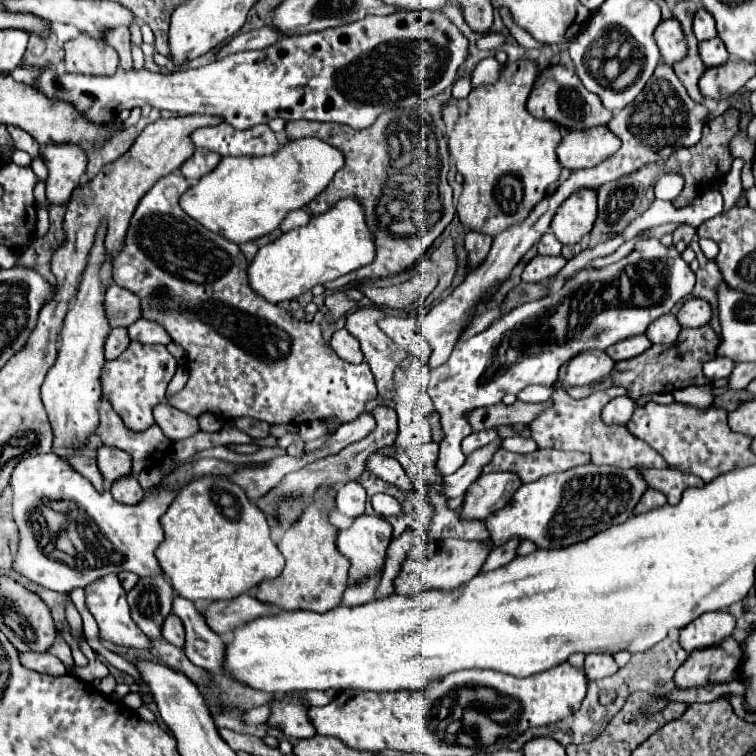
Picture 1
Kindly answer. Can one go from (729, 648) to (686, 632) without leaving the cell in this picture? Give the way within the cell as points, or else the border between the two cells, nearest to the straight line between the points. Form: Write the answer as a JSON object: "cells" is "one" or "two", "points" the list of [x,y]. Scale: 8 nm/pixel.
{"cells":"two","points":[[689,654],[695,650],[702,650],[706,647],[717,646],[717,644],[720,644],[722,642],[722,639],[730,638],[734,634]]}

